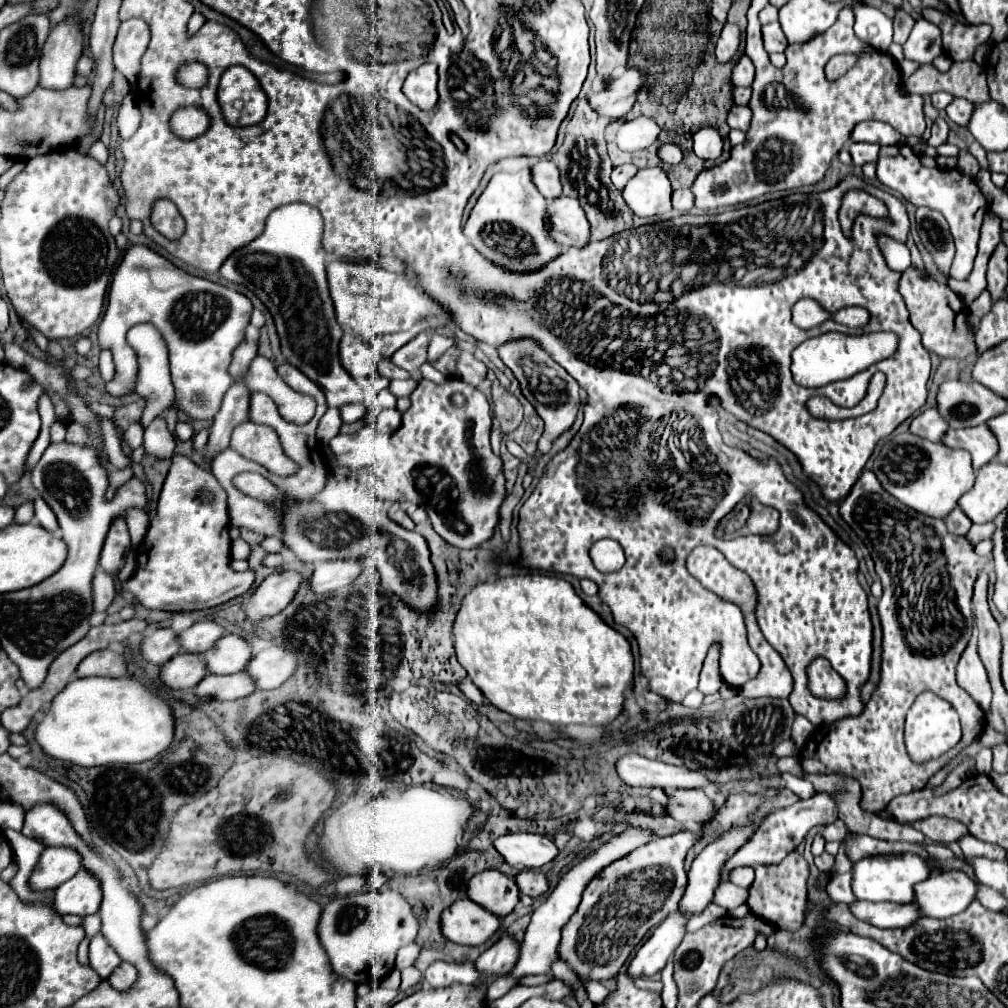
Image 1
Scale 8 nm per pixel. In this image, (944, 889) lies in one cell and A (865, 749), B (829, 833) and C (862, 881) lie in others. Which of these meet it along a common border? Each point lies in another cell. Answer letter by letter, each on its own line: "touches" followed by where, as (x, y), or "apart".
A: apart
B: apart
C: touches (918, 884)

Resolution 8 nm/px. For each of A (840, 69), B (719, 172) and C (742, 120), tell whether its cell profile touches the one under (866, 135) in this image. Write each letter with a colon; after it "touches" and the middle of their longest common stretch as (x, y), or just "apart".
A: apart
B: touches (879, 121)
C: apart

